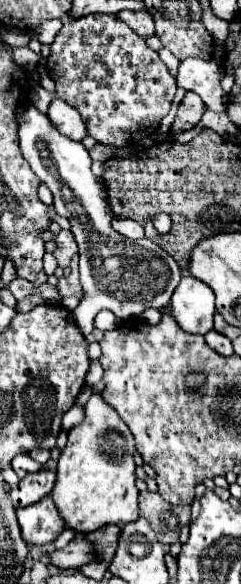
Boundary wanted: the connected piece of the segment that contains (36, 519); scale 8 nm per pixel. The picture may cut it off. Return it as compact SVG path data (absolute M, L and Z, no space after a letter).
M43 497L41 501L19 509L17 519L27 545L53 543L65 529L63 517L59 515L51 497Z

